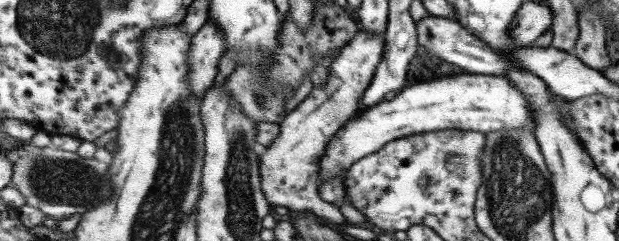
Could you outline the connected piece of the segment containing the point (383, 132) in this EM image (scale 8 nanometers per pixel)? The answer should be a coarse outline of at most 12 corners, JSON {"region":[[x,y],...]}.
{"region":[[504,76],[416,83],[358,113],[321,160],[319,188],[405,136],[533,133]]}

